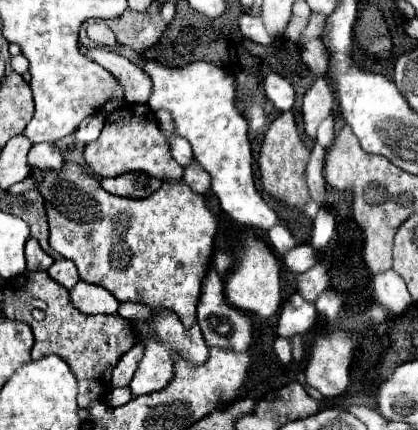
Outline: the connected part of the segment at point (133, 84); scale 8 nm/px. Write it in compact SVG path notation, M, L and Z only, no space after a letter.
M89 45L85 49L85 55L117 77L119 85L123 85L127 103L147 103L147 93L151 93L151 81L143 73L143 69L139 69L135 63L121 57L119 53L95 45Z

